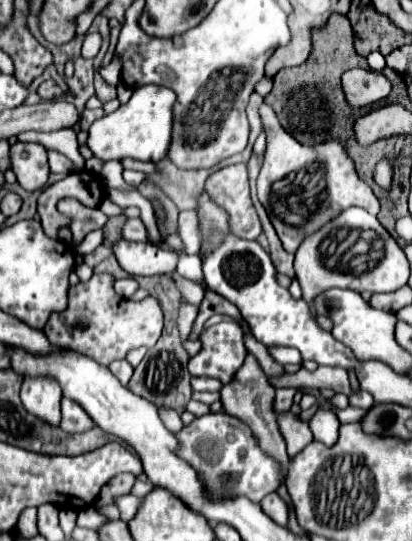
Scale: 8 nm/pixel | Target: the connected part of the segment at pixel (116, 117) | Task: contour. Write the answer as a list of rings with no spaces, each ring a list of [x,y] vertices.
[[[145,85],[137,87],[129,99],[129,103],[121,105],[111,115],[105,115],[97,119],[87,137],[87,147],[93,151],[93,155],[101,161],[121,161],[125,157],[137,159],[137,161],[161,161],[167,155],[169,149],[169,137],[171,137],[171,125],[173,125],[173,101],[175,93],[167,87],[157,85]]]

